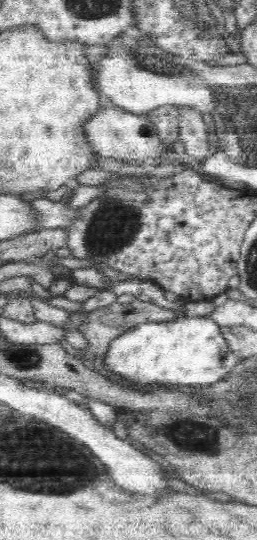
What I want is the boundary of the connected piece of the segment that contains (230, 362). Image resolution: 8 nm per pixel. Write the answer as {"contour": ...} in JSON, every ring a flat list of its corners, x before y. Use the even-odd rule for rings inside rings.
{"contour":[[185,315,166,322,138,323,111,341,109,353,105,353,107,369,127,377,137,385,191,385,191,387,211,385,229,375,240,361,239,356,231,352,219,327,220,325,210,318]]}

